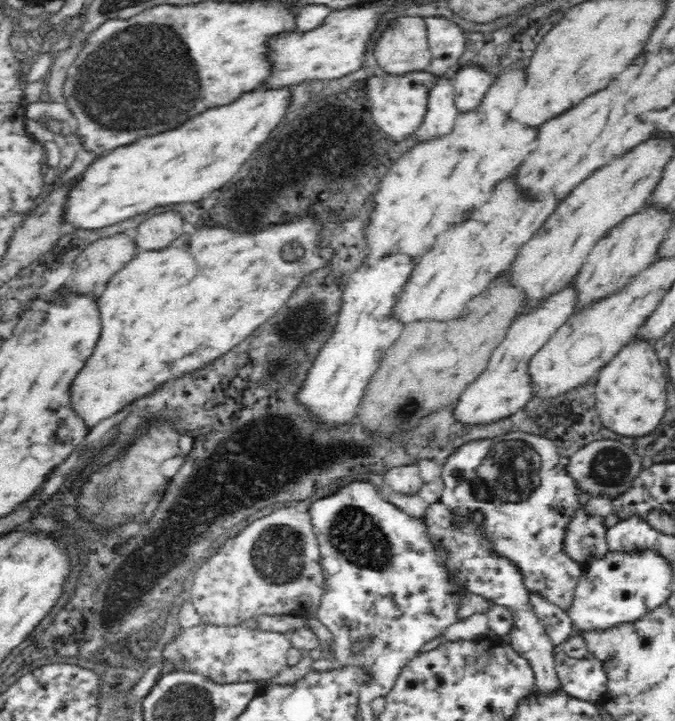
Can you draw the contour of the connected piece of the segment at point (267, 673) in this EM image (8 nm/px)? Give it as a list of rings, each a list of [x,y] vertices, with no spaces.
[[[198,624],[196,627],[184,629],[182,636],[168,645],[162,656],[171,662],[181,659],[181,668],[174,668],[167,663],[164,670],[190,670],[209,677],[215,683],[239,683],[244,681],[260,681],[274,677],[287,664],[286,654],[292,647],[287,633],[274,630],[254,630],[243,625],[212,626]]]

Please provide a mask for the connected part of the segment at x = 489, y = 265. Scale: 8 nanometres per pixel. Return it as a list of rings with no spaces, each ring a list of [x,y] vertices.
[[[512,180],[500,184],[480,212],[452,228],[452,232],[442,232],[440,240],[436,240],[436,248],[416,262],[392,306],[392,318],[408,324],[414,320],[444,322],[460,316],[466,304],[486,290],[498,272],[508,268],[508,260],[516,256],[520,244],[536,234],[536,228],[552,214],[552,208],[556,208],[554,200],[540,200],[540,204],[534,206],[520,204]]]

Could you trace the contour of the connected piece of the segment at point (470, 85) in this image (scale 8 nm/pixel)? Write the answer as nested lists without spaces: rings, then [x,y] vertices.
[[[481,66],[463,67],[450,79],[454,102],[460,114],[477,111],[493,86],[492,74]]]

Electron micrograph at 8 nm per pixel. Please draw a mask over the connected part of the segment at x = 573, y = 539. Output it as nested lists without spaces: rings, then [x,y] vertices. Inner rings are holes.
[[[581,505],[568,524],[566,551],[582,566],[601,560],[611,552],[607,534],[609,528],[604,524],[604,517],[588,512]]]

